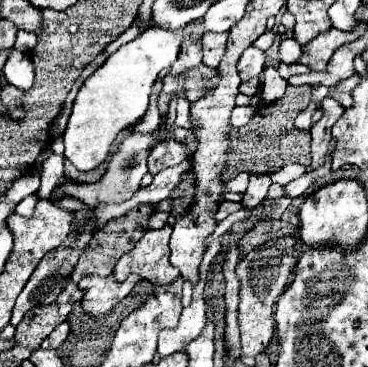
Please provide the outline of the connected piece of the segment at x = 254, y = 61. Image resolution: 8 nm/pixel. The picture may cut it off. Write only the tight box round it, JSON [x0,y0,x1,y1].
[238,48,266,82]

